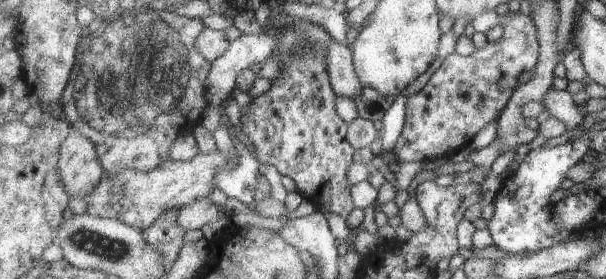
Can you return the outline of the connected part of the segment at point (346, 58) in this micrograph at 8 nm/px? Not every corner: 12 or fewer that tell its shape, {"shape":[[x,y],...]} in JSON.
{"shape":[[334,40],[328,71],[338,97],[356,99],[365,86],[352,48]]}

